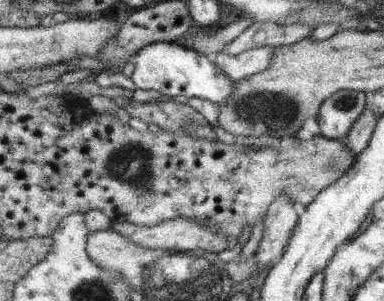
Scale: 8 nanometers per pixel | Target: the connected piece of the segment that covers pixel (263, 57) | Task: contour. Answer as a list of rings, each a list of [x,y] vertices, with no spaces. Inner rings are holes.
[[[258,47],[234,56],[220,51],[216,52],[216,57],[212,63],[222,75],[226,75],[226,77],[237,82],[243,77],[262,72],[264,68],[268,67],[270,58],[272,58],[272,50],[274,47]]]

